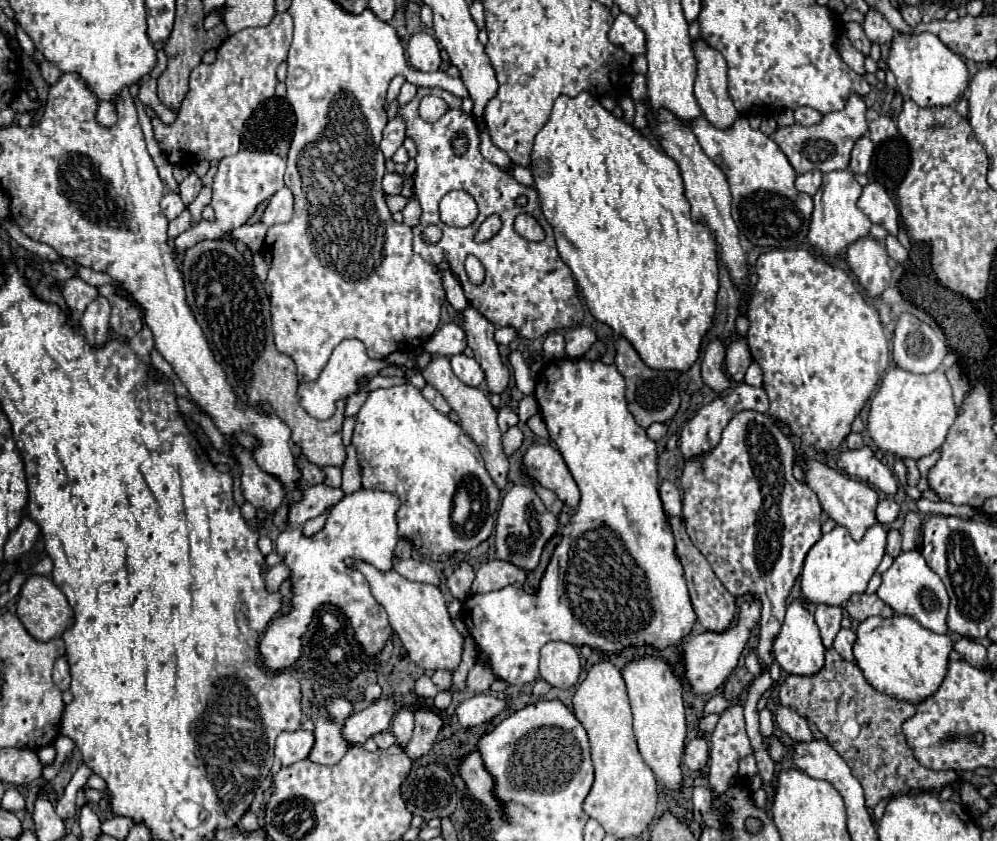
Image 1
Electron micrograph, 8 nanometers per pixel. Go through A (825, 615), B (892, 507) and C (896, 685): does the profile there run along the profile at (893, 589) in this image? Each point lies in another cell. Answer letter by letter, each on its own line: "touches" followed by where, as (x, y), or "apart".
A: apart
B: apart
C: touches (920, 623)

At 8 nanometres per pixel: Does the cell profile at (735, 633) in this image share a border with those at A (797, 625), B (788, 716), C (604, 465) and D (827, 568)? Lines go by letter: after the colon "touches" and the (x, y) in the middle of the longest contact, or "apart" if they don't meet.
A: apart
B: apart
C: touches (686, 638)
D: apart

